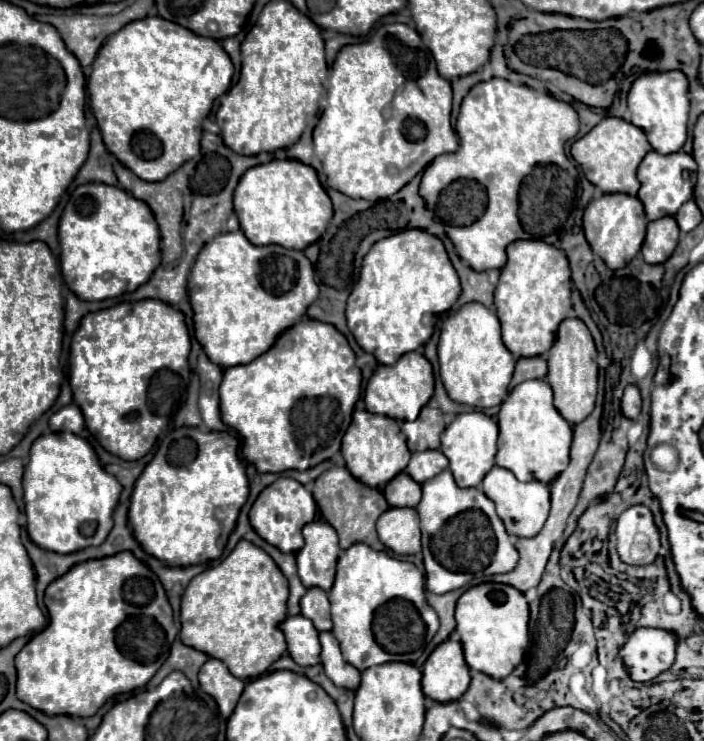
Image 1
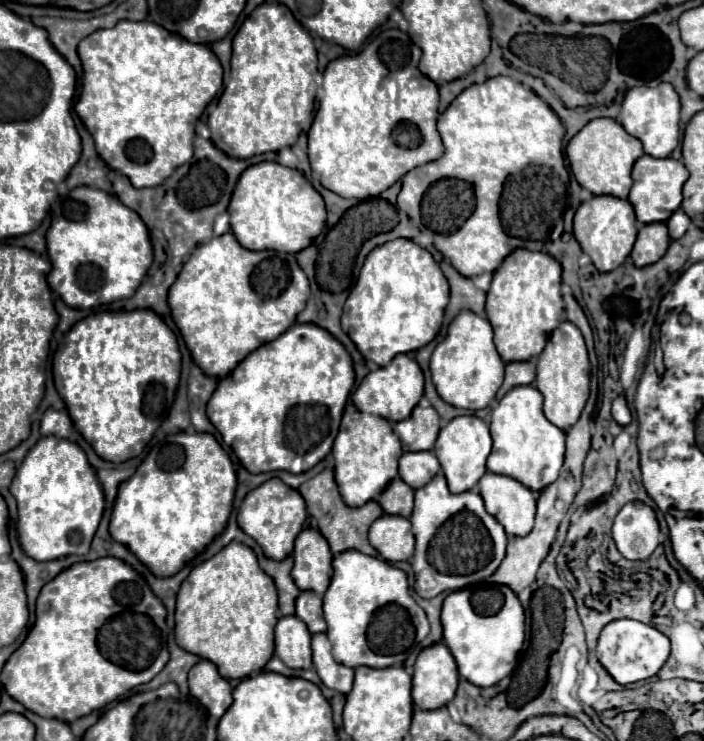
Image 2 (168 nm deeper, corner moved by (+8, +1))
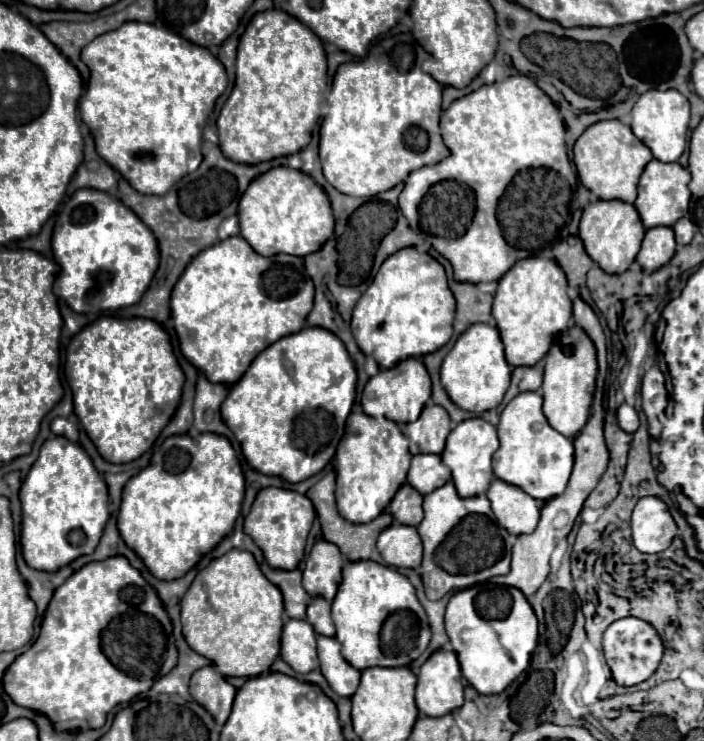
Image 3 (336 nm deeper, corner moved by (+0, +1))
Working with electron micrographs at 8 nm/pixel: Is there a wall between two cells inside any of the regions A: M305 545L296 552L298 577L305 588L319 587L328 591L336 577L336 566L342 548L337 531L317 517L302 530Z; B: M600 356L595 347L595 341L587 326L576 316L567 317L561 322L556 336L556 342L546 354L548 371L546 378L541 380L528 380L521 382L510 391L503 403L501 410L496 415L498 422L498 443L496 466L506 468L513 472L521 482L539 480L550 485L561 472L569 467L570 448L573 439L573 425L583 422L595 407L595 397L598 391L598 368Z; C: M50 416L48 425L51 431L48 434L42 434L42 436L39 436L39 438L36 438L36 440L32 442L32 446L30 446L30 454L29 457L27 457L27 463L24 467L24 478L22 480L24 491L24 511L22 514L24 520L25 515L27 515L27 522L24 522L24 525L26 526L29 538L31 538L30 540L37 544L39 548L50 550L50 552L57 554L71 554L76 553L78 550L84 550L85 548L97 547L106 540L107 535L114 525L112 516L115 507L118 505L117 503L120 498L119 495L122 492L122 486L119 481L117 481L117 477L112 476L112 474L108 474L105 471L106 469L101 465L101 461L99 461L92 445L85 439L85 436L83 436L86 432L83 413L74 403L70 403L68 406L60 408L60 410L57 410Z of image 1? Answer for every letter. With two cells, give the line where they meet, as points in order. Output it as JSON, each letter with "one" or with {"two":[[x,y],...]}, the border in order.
{"A":"one","B":{"two":[[544,379],[552,390],[554,407],[572,426]]},"C":{"two":[[51,431],[67,430],[82,435]]}}

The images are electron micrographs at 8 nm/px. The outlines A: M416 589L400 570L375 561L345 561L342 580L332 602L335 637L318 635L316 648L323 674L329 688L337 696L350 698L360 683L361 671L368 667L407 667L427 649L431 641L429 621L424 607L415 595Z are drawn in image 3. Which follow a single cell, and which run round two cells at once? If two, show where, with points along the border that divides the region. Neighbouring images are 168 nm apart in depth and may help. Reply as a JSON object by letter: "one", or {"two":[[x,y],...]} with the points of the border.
{"A":{"two":[[336,637],[342,656],[360,672]]}}

